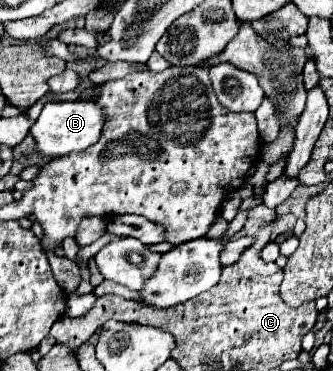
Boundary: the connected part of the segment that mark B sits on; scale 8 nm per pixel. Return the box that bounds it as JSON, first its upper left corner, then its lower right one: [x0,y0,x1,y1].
[30,102,104,156]

